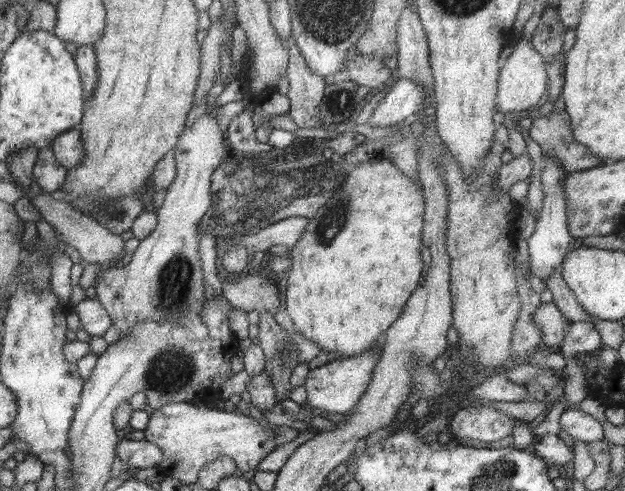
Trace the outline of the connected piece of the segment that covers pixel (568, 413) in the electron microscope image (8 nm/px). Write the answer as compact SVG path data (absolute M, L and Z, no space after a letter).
M580 408L565 409L560 416L559 423L561 431L571 435L574 440L590 442L604 438L601 422Z

